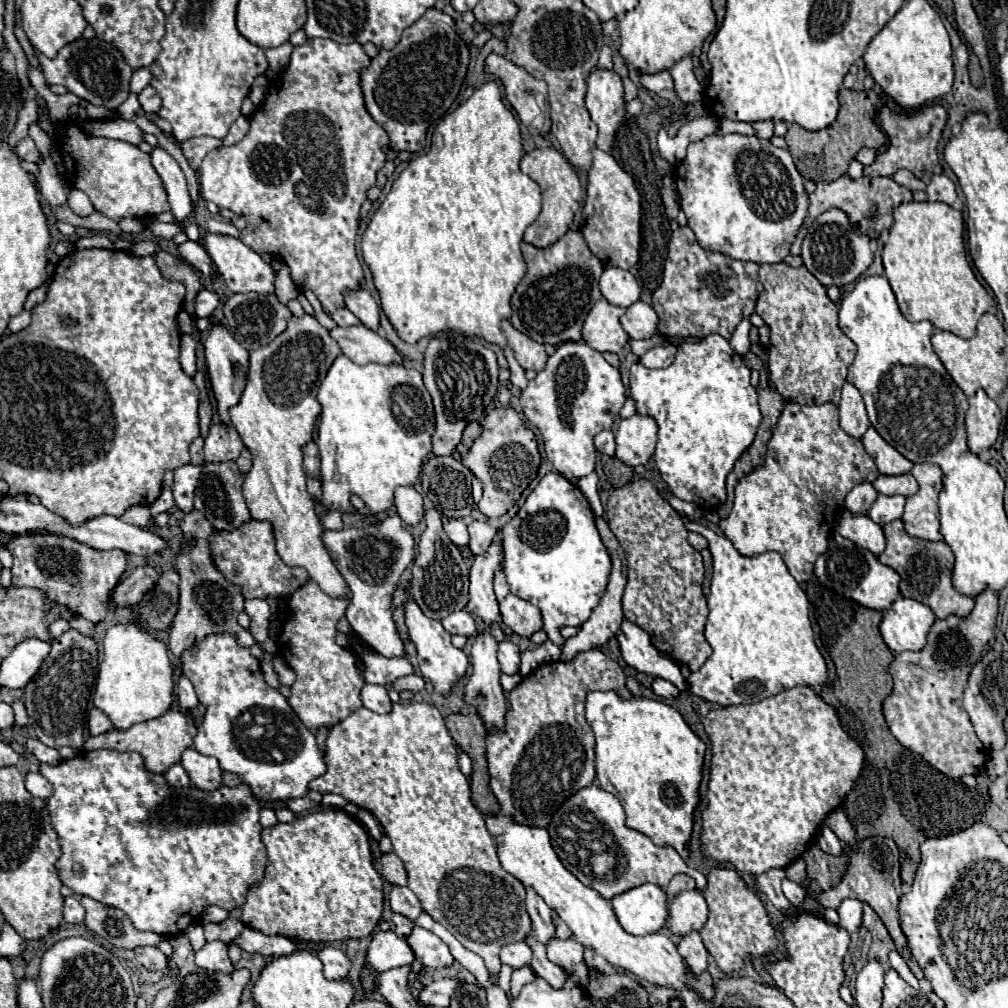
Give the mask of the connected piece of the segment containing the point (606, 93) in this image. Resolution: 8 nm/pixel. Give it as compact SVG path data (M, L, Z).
M598 68L590 72L586 108L590 112L590 118L598 126L596 146L604 152L610 152L616 132L626 120L624 86L616 72L602 72Z

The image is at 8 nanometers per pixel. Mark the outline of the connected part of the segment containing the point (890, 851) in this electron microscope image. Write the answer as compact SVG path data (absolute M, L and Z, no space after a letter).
M884 840L884 844L886 844L886 846L884 846L886 850L882 852L882 856L876 858L876 868L874 868L874 864L872 864L872 858L864 852L864 846L860 844L860 846L856 846L856 848L852 850L852 860L850 860L848 872L846 872L846 876L842 878L842 882L840 882L838 886L834 886L832 890L808 894L808 896L814 896L814 898L818 900L818 904L824 906L824 908L838 908L840 902L846 900L846 898L856 898L856 900L868 902L870 908L872 908L882 920L886 920L886 928L888 928L888 932L890 932L890 936L892 936L892 940L894 940L894 944L896 944L896 950L898 950L900 956L908 962L908 966L910 966L910 970L914 972L914 976L916 976L918 980L924 980L924 974L922 974L918 962L912 958L912 954L910 954L910 950L908 950L908 942L906 942L906 936L904 936L904 932L902 932L902 928L900 928L900 920L898 920L898 900L900 900L900 896L902 896L898 850L896 850L896 846L894 846L890 840Z

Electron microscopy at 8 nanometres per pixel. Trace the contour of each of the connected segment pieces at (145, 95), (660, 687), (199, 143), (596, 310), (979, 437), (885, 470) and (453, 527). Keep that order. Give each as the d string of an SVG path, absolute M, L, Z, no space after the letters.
M146 86L146 88L140 92L138 98L140 98L140 104L142 104L142 108L144 108L146 114L158 112L158 108L160 108L160 104L162 104L160 96L156 94L156 90L154 90L152 86Z
M656 678L656 680L654 680L652 690L654 690L654 694L660 694L662 698L676 698L676 696L680 694L680 690L678 690L672 682L662 680L662 678Z
M200 136L200 138L190 138L190 140L184 140L180 144L180 150L184 152L188 164L196 170L202 162L202 158L206 156L206 152L214 150L214 148L220 148L222 146L222 140L218 138L212 138L212 136Z
M598 300L582 326L584 342L598 352L620 352L628 342L628 336L620 326L622 312L622 308L612 306L606 300Z
M980 388L970 398L970 408L966 414L966 428L968 428L968 444L970 452L980 454L980 450L990 448L1000 432L1000 408L998 404L986 396Z
M868 428L868 432L862 436L862 444L872 456L880 474L906 474L914 466L898 450L894 450L874 428Z
M450 520L446 526L444 526L444 532L448 534L448 538L456 544L456 546L468 546L468 530L466 530L466 524L462 520Z

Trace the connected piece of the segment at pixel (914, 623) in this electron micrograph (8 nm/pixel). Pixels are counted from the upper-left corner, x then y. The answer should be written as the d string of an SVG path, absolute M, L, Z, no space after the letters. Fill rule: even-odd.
M900 596L884 612L880 634L892 652L922 650L934 620L936 616L926 604Z

